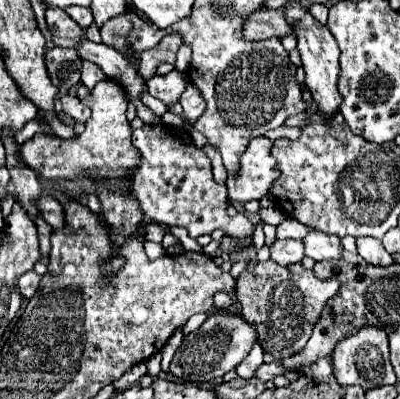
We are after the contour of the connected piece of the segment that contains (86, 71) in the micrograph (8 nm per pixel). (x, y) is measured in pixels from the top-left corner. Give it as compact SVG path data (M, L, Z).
M89 61L83 63L83 67L81 67L81 81L83 81L83 85L87 89L93 89L99 81L105 81L105 79L107 77L105 77L105 73L101 73L101 67L99 65L93 65Z

